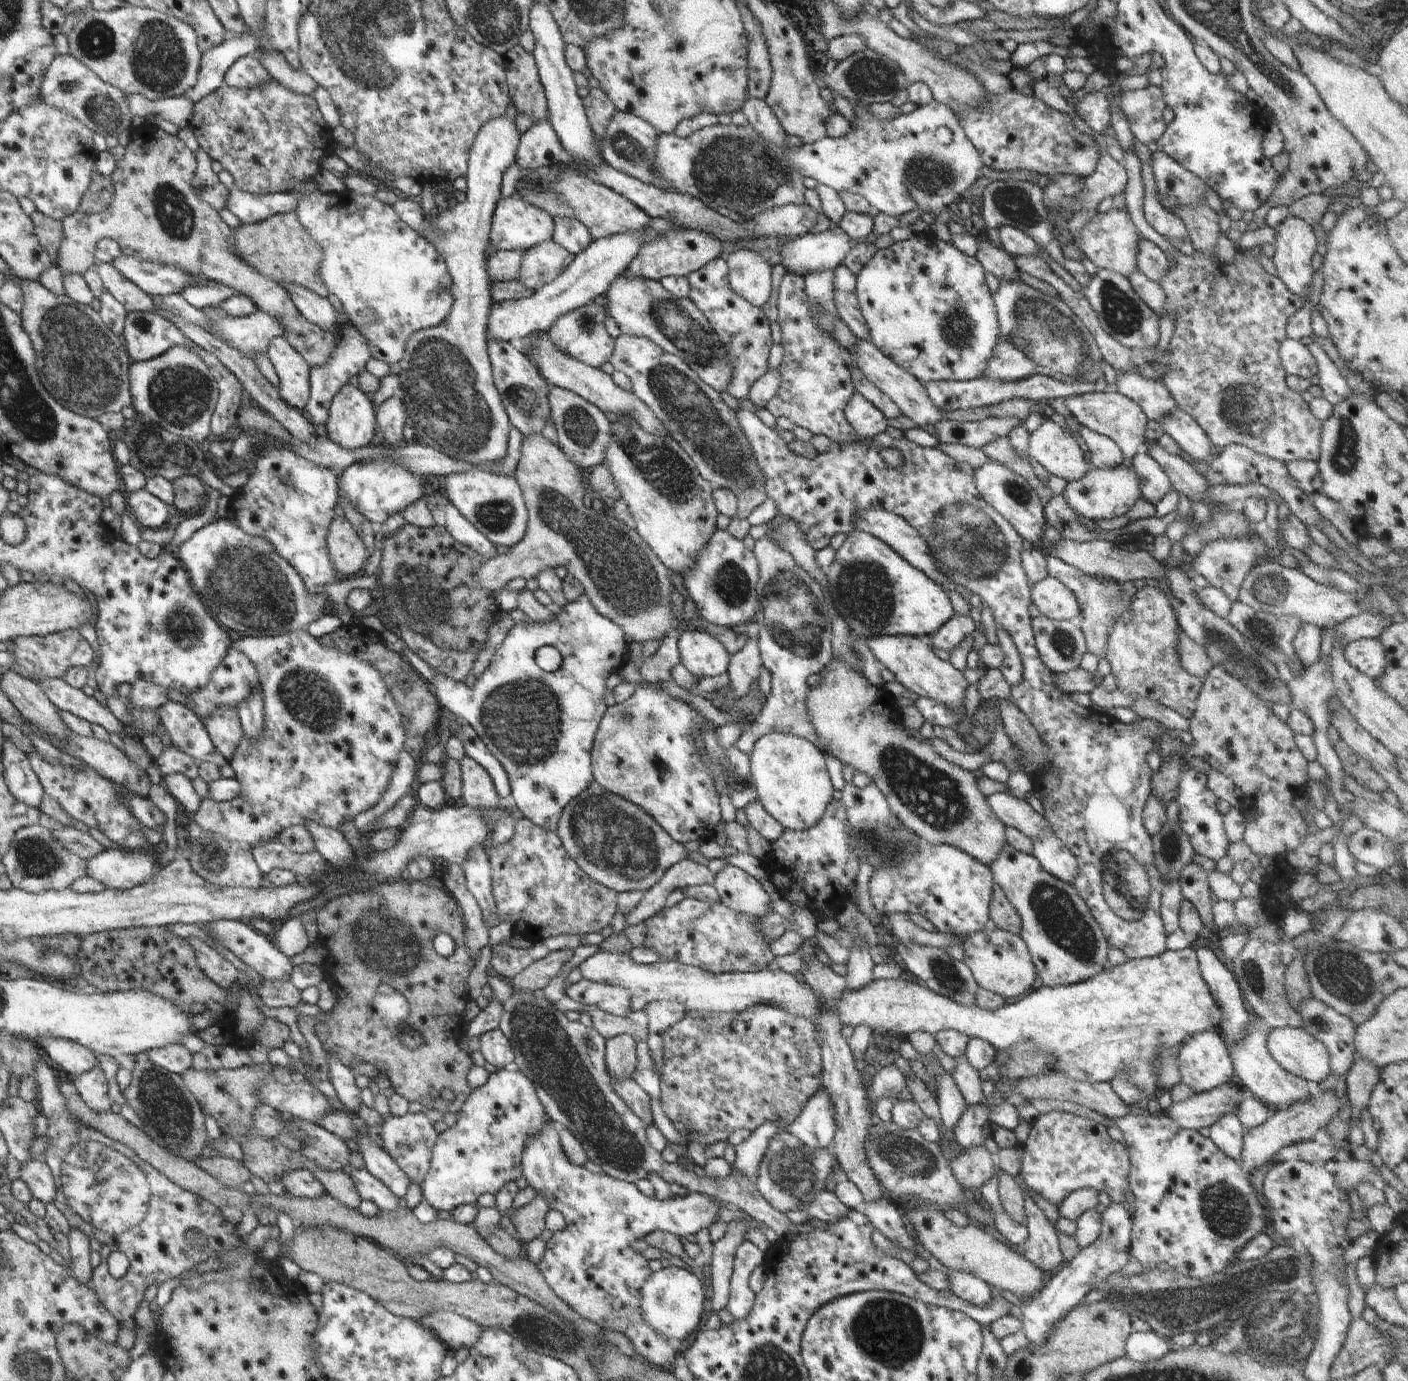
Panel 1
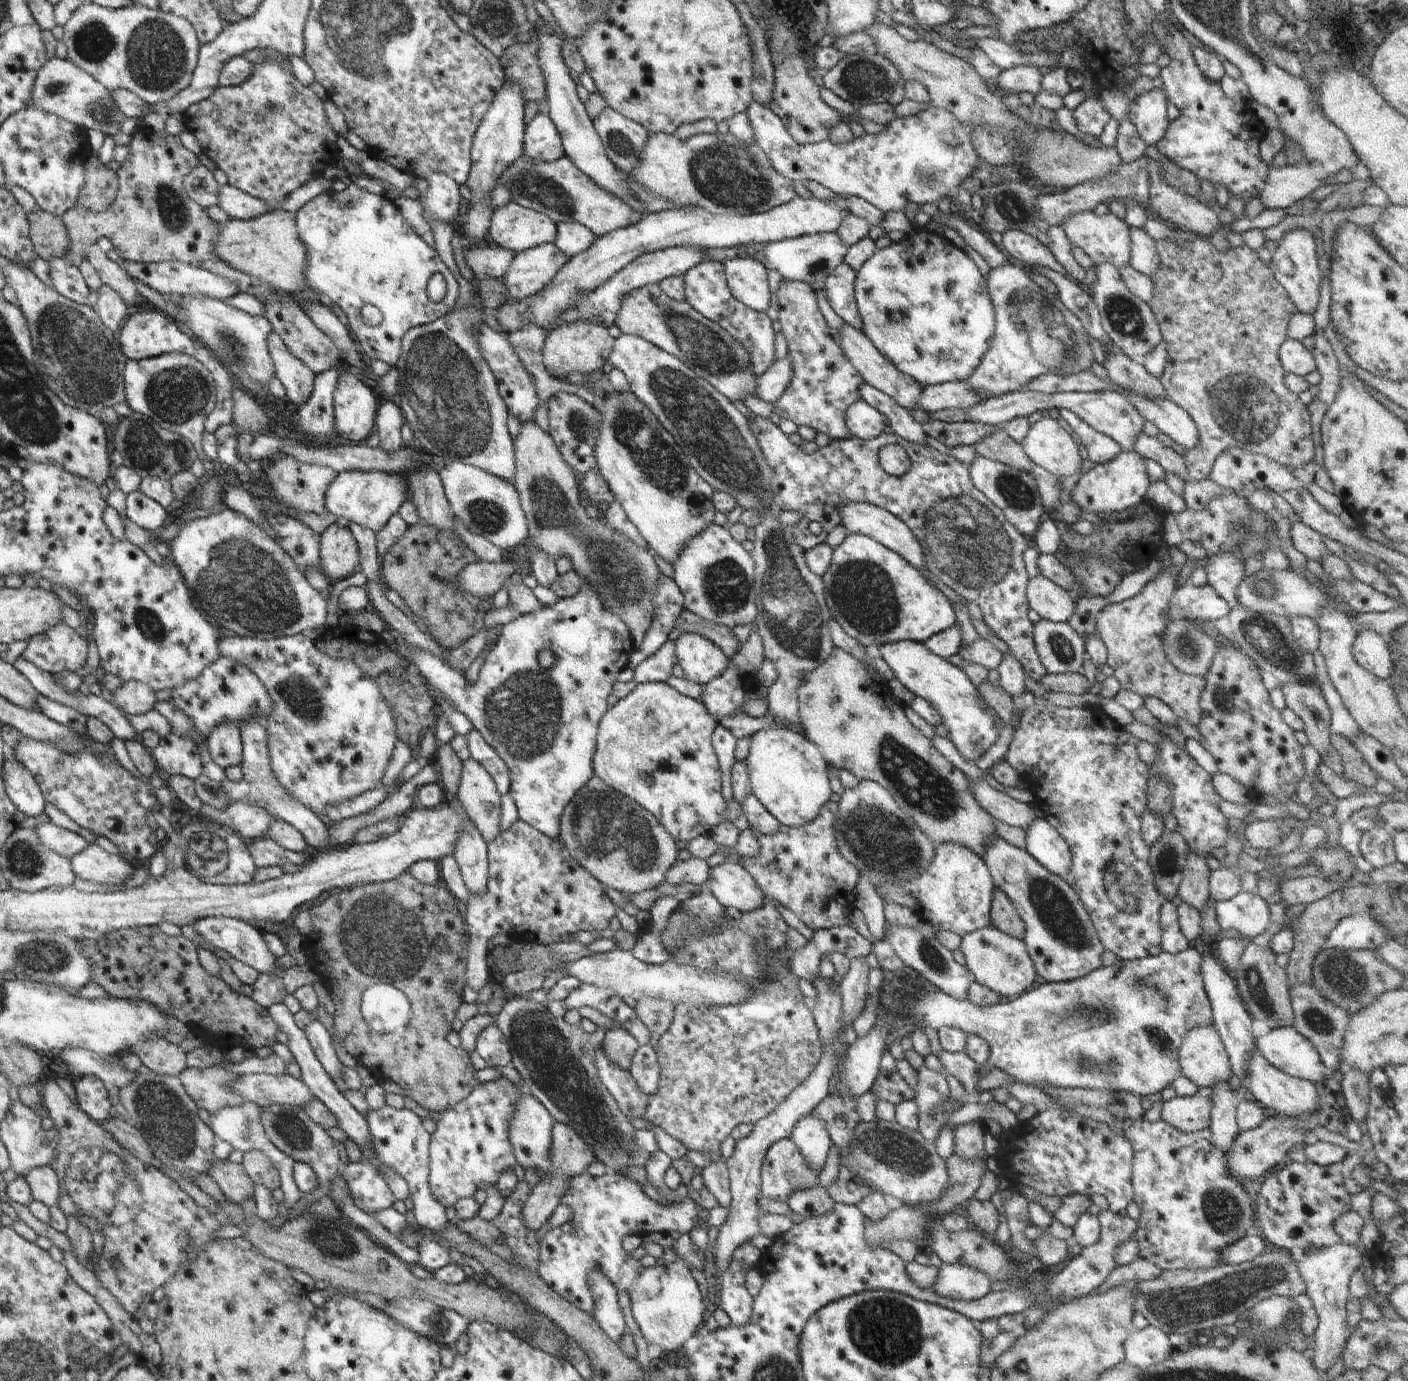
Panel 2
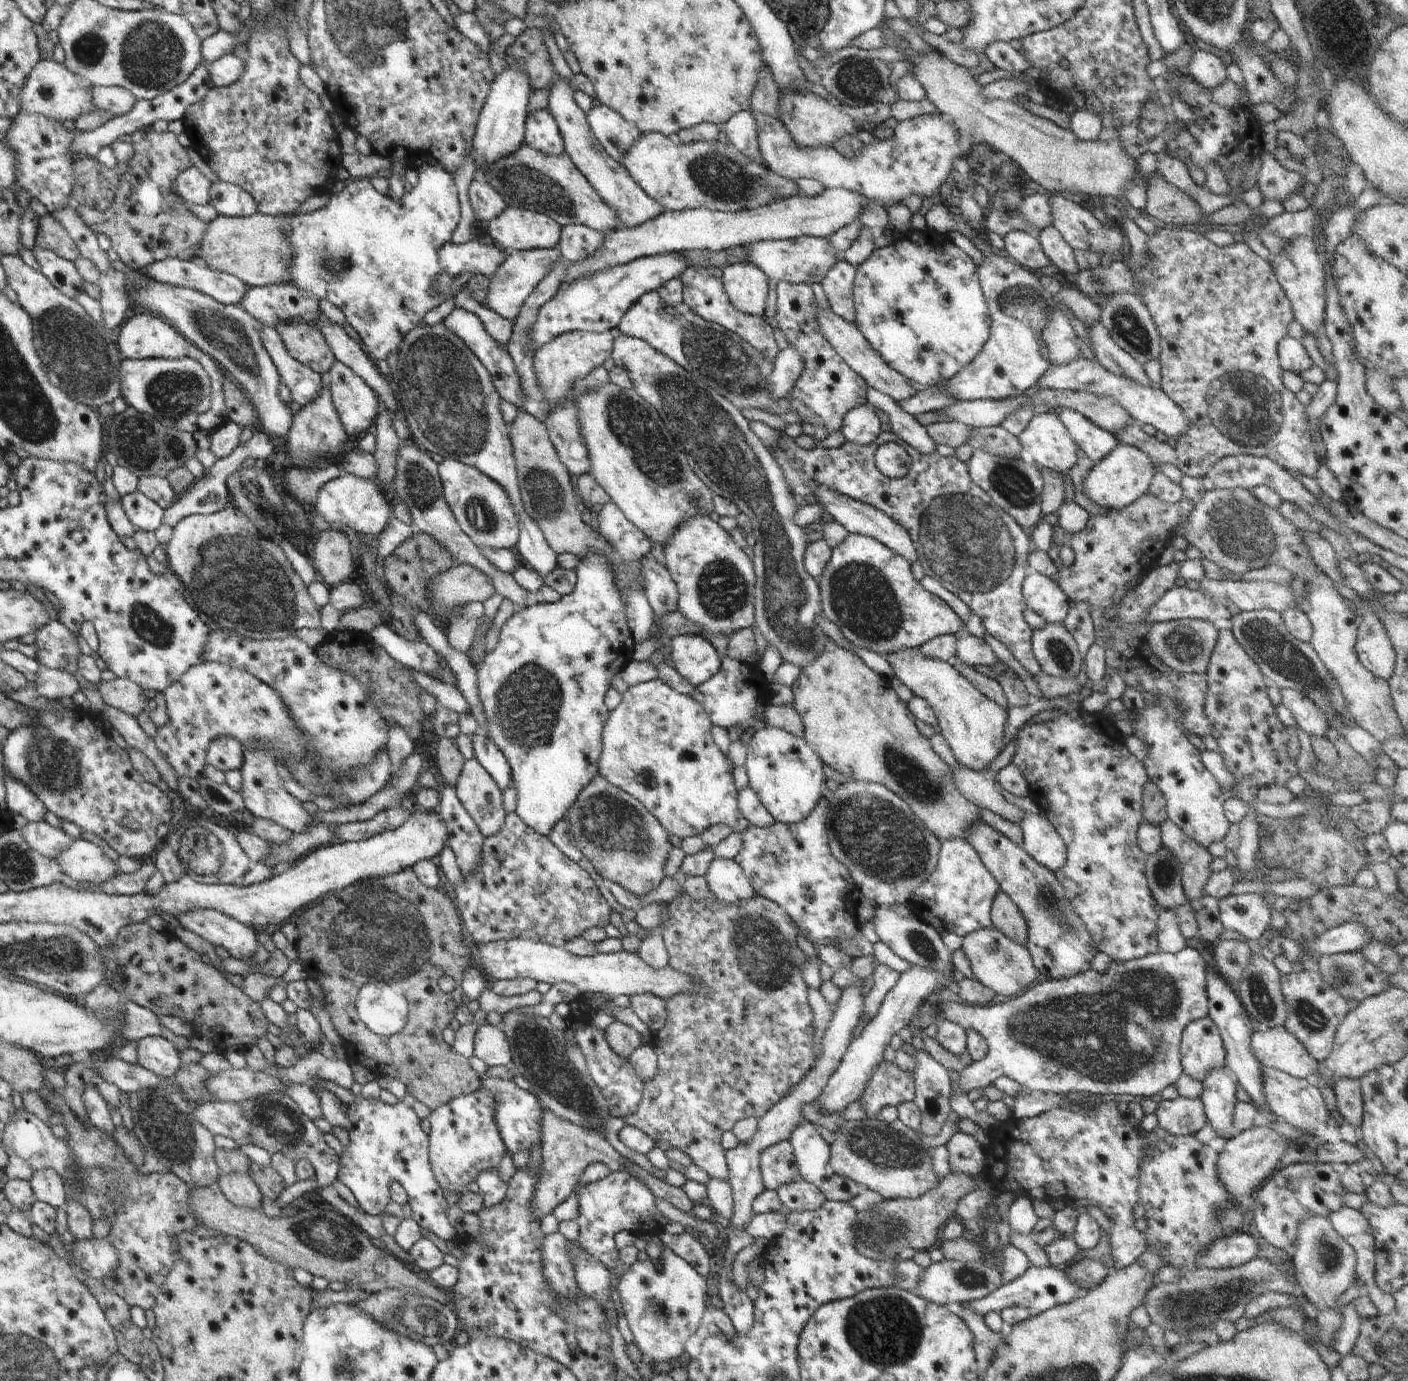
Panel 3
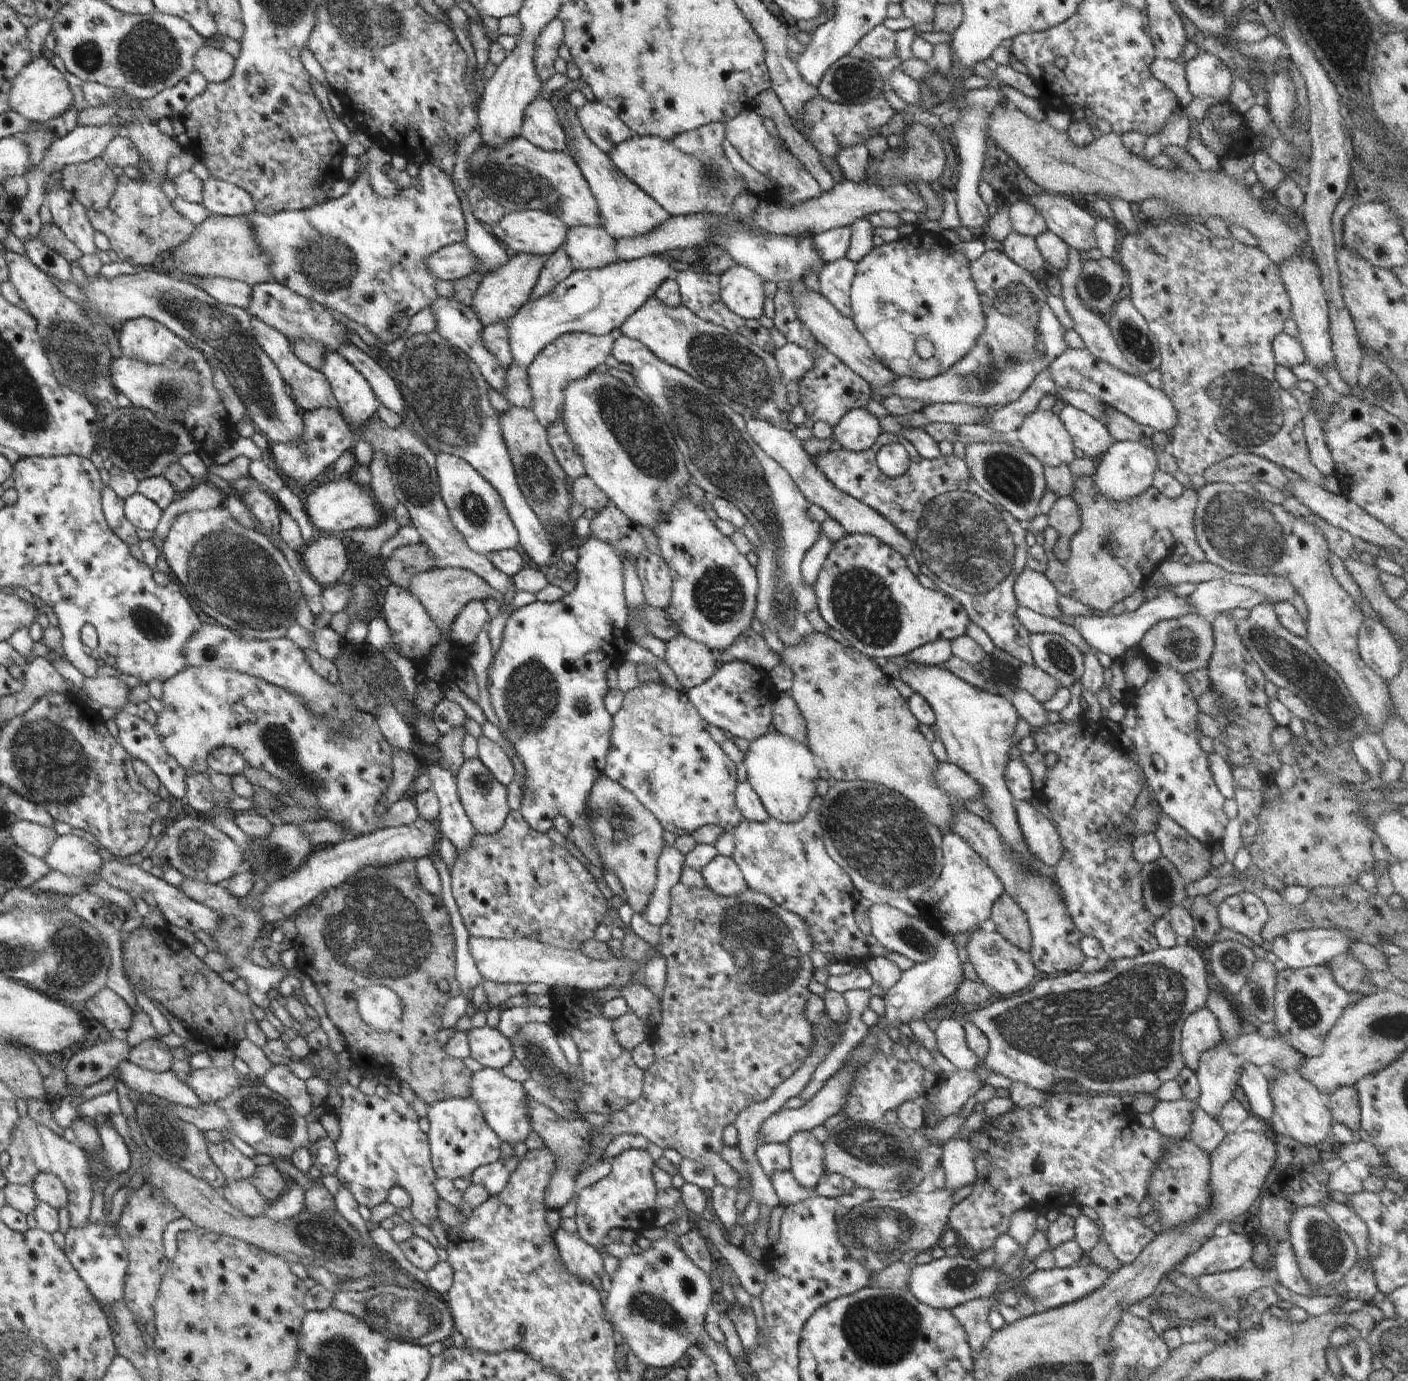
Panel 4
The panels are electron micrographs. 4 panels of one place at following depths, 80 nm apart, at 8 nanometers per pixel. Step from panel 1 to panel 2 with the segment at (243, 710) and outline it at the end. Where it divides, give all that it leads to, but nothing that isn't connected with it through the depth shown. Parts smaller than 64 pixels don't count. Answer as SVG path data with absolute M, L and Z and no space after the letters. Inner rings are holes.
M252 717L249 721L244 721L239 729L243 744L242 764L240 764L240 768L243 770L243 777L242 780L236 782L228 780L226 777L220 782L220 788L226 792L228 798L234 801L249 800L253 803L260 803L274 816L275 820L284 821L296 827L296 830L303 834L303 837L309 844L309 848L316 852L336 847L329 833L328 822L318 818L309 808L306 808L291 794L288 794L286 789L279 783L279 780L276 780L270 768L266 725L256 717Z

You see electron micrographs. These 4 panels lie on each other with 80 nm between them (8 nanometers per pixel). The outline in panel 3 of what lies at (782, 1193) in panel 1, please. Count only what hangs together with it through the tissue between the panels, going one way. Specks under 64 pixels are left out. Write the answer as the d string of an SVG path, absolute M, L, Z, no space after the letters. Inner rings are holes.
M789 1140L777 1142L764 1150L760 1155L759 1165L765 1190L777 1190L779 1186L800 1178Z

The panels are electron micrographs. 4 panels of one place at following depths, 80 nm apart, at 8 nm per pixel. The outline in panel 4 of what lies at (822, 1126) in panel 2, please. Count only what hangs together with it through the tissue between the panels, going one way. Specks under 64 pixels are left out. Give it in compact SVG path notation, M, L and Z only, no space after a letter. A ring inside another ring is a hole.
M812 1131L795 1132L786 1143L791 1150L790 1172L803 1187L812 1190L827 1171L823 1144Z

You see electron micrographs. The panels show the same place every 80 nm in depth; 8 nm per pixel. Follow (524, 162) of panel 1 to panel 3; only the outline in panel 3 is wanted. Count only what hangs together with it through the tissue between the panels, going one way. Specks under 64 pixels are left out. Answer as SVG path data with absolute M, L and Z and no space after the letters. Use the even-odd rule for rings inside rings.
M547 108L532 112L526 119L524 144L547 155L566 154L562 135Z

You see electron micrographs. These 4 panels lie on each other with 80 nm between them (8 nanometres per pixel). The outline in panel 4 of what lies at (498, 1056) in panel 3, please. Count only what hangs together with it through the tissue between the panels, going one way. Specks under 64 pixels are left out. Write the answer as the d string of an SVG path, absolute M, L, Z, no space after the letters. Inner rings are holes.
M486 1025L472 1027L468 1032L470 1056L484 1067L507 1067L514 1058L511 1042L497 1029Z

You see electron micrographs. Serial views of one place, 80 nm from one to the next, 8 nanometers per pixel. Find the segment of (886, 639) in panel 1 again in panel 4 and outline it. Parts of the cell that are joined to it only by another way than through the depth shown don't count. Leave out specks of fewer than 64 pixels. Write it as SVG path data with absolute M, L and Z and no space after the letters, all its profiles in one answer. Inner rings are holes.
M904 656L896 660L900 670L900 680L906 682L914 693L922 695L934 711L935 726L938 726L936 738L944 743L948 762L959 766L983 788L984 804L991 810L990 823L994 825L1002 840L1018 853L1029 867L1043 873L1044 870L1051 873L1040 859L1029 852L1017 821L1016 802L1007 789L1003 777L1009 761L1008 753L1014 727L1021 717L1018 711L1006 697L978 690L942 665L924 666L910 661L902 663L899 660L904 660Z

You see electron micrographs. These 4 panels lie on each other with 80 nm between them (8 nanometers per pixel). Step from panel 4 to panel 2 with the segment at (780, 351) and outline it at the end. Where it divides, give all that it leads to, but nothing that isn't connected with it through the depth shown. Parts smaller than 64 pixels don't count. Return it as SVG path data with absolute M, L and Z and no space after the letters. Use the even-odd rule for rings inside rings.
M787 356L774 361L770 368L757 378L755 396L767 404L775 403L790 384L792 375L791 360Z

